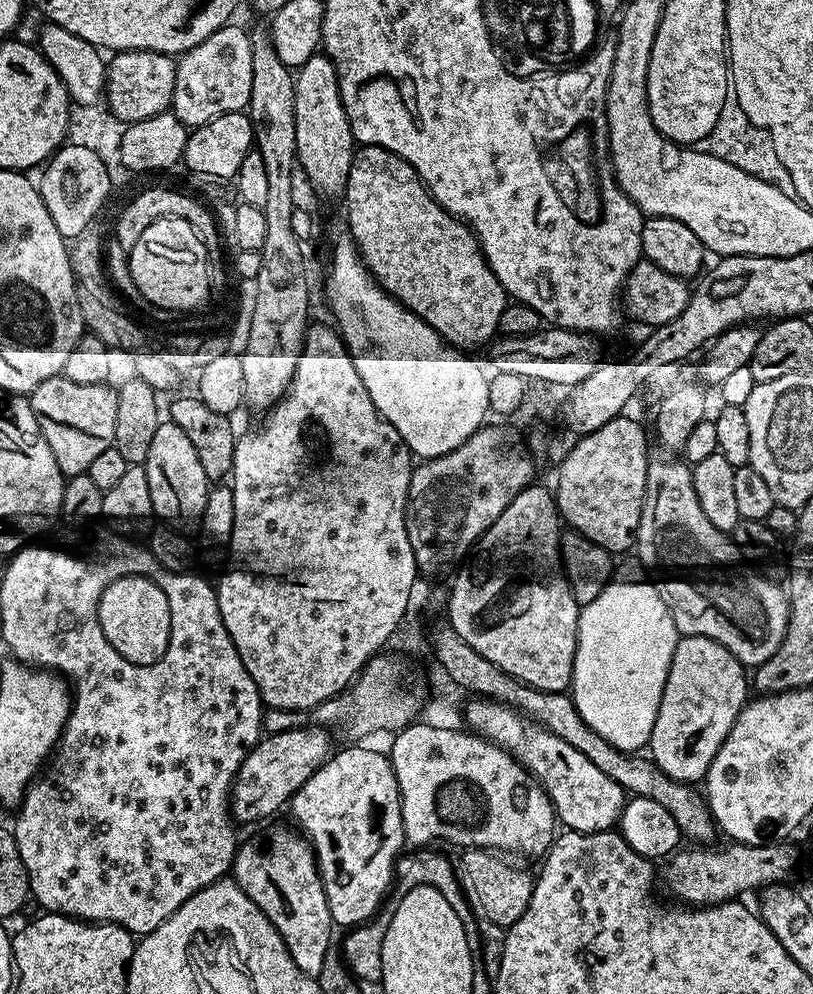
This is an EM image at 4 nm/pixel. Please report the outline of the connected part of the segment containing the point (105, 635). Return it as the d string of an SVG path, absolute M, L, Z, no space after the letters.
M123 576L103 591L98 618L101 637L132 665L160 662L169 649L170 606L162 588L148 576Z

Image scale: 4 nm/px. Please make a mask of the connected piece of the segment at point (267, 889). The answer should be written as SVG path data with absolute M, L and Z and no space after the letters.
M272 828L261 840L241 843L237 847L231 875L237 886L263 910L266 918L270 918L286 942L298 970L316 978L322 970L323 959L333 947L334 925L311 843L299 831Z

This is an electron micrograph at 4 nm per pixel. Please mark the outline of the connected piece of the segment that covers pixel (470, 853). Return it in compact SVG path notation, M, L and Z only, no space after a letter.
M465 848L459 855L454 860L456 877L472 912L481 921L489 920L490 923L497 924L500 930L511 928L528 908L532 897L533 873L511 864L508 861L511 859L486 848Z

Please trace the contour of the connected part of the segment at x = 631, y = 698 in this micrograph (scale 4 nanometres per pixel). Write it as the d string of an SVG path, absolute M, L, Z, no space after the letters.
M613 578L609 580L607 586L602 590L602 594L598 594L598 598L594 598L594 602L581 607L580 621L578 622L578 646L574 654L574 670L572 671L572 686L570 689L572 701L582 718L582 722L586 722L586 726L590 726L590 730L594 730L594 734L598 734L603 738L611 748L616 748L619 752L629 754L639 753L648 743L654 726L654 718L658 718L658 706L662 702L662 690L666 686L670 662L678 639L672 611L666 606L666 602L660 596L660 591L656 589L656 585L647 579L644 580L619 580L619 578Z

